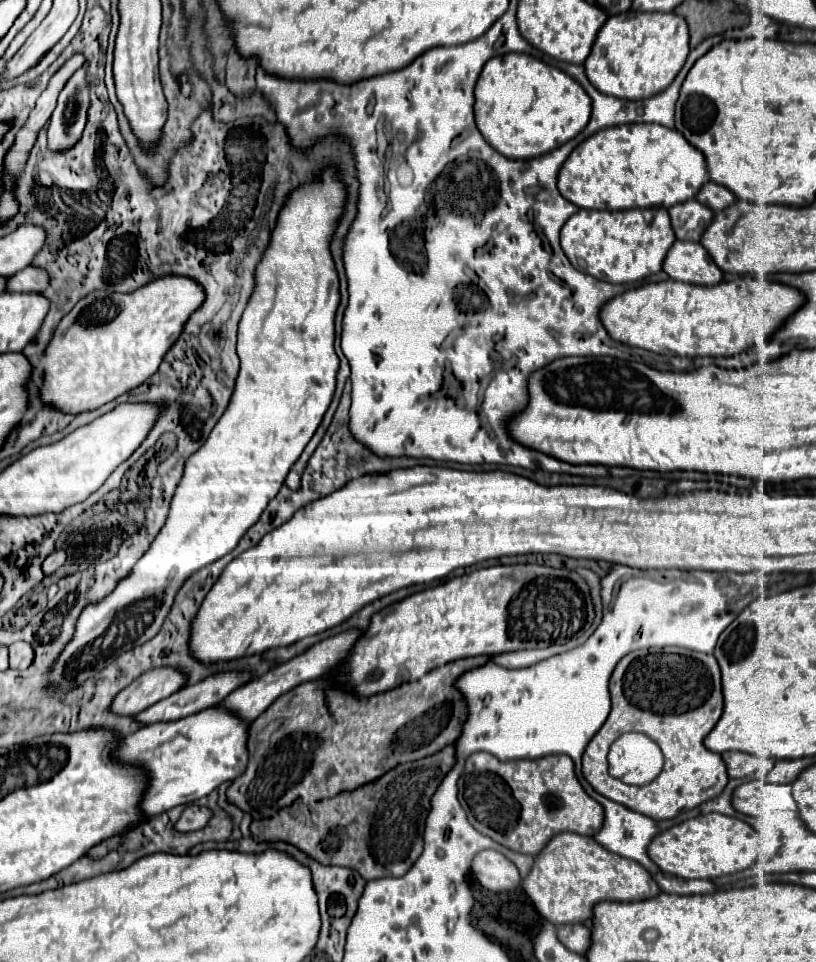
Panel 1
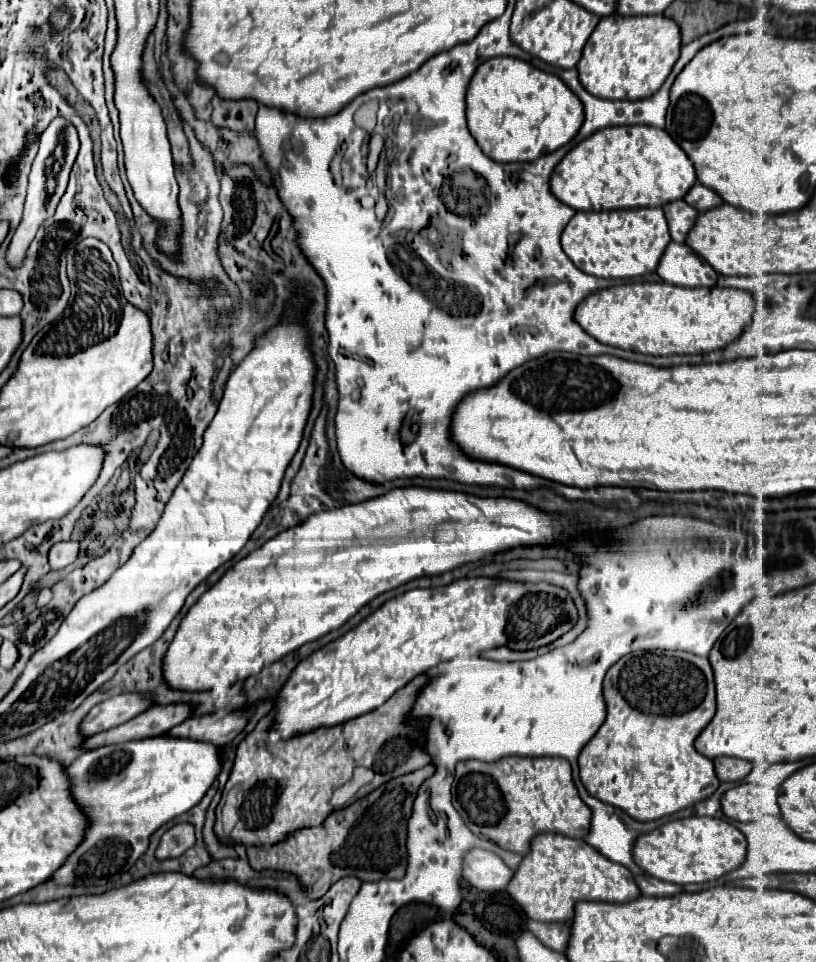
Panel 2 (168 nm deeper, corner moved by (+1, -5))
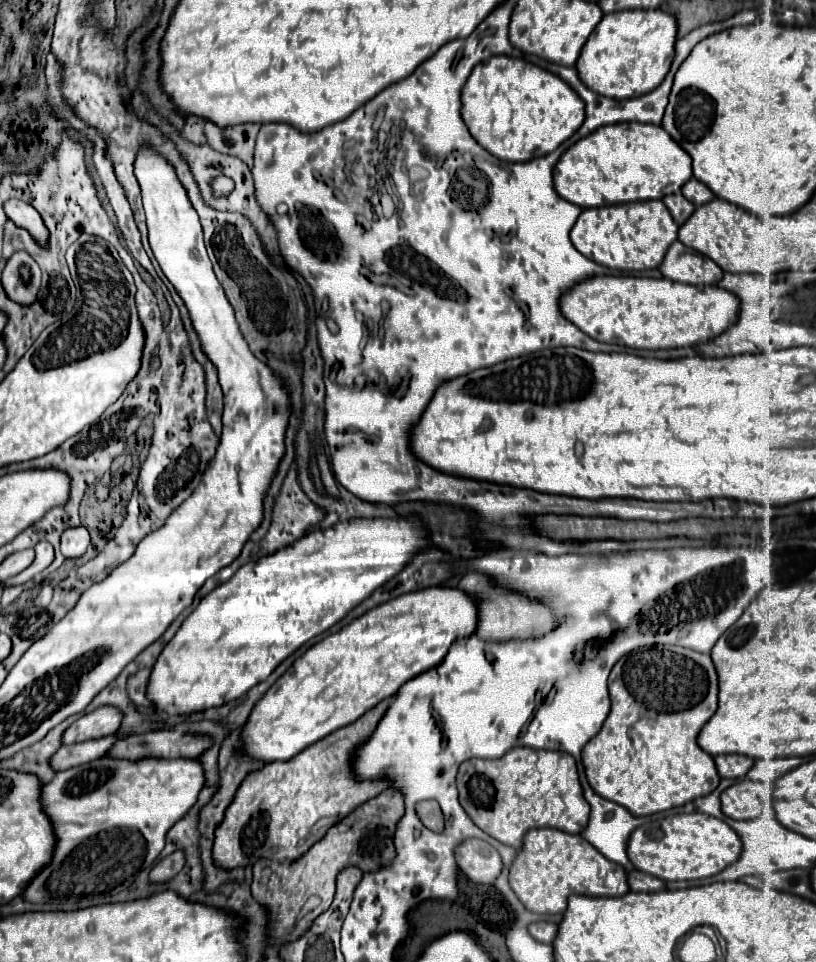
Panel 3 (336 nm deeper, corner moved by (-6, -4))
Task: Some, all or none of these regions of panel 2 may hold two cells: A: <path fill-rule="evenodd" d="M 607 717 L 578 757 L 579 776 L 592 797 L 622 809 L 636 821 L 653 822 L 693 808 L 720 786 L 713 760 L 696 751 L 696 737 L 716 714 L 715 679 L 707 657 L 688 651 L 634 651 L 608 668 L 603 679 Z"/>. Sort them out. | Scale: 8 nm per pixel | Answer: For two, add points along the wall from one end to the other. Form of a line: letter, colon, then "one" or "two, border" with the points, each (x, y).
A: one

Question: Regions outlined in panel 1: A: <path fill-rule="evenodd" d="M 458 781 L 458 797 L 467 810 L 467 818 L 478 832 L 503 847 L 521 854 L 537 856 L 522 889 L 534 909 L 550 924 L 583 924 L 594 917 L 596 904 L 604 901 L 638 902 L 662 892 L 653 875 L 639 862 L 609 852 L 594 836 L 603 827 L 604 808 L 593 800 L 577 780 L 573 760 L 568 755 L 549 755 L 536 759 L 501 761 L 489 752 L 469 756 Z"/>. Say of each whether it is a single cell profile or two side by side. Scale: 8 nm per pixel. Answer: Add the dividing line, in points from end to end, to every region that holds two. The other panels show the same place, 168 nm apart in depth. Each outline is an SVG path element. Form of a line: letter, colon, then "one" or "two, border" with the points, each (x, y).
A: two, border (593, 837), (573, 831), (563, 831), (557, 833), (537, 855)

